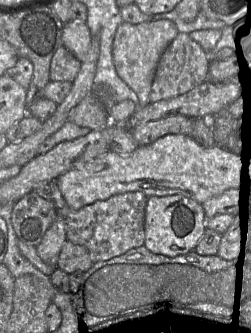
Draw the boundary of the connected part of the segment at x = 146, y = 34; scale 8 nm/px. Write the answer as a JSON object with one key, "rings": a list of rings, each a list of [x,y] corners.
{"rings":[[[168,19],[153,20],[139,24],[123,21],[113,41],[113,60],[117,74],[136,93],[139,106],[150,102],[150,92],[160,56],[177,36],[175,23]]]}

